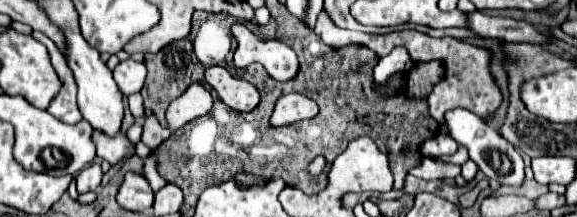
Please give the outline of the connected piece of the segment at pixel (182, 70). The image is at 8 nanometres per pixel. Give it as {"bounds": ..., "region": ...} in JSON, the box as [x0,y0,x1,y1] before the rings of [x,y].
{"bounds":[140,40,204,128],"region":[[[178,40],[174,44],[168,44],[166,48],[162,48],[156,54],[146,54],[144,64],[148,68],[146,84],[140,90],[140,94],[144,98],[144,106],[148,110],[152,110],[154,116],[160,120],[160,124],[166,128],[168,126],[168,122],[166,122],[166,108],[168,108],[168,104],[176,96],[180,96],[180,94],[186,92],[186,88],[190,86],[190,74],[202,74],[204,66],[198,64],[198,60],[194,58],[194,54],[192,54],[192,42],[190,40]]]}

